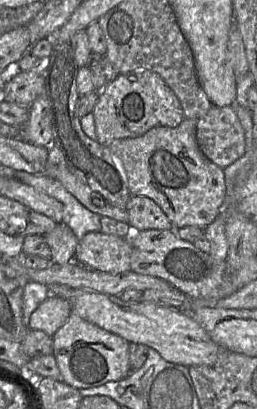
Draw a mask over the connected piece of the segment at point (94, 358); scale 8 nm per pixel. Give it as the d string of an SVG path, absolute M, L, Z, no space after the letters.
M72 311L66 323L52 336L53 356L62 381L78 390L119 381L131 372L129 342L81 318Z

